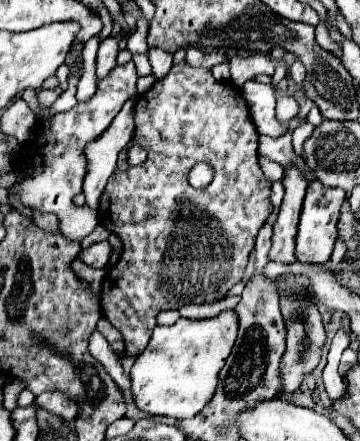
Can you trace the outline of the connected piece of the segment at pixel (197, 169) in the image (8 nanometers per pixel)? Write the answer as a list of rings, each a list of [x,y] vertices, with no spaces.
[[[206,162],[194,164],[194,168],[192,168],[190,174],[188,174],[188,182],[190,182],[190,186],[196,188],[196,190],[204,190],[204,188],[212,182],[212,178],[214,178],[214,170],[212,170],[212,166],[208,166]]]

